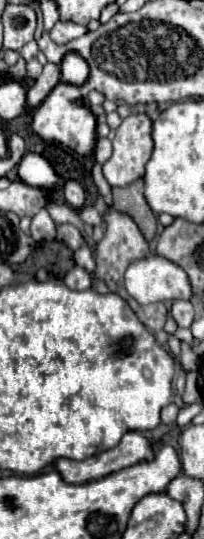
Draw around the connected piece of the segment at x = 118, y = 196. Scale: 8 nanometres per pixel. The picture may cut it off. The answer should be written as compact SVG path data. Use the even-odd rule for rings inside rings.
M138 178L124 188L112 188L112 202L116 210L126 212L134 218L146 240L152 240L152 236L156 234L158 220L144 198L144 178Z

